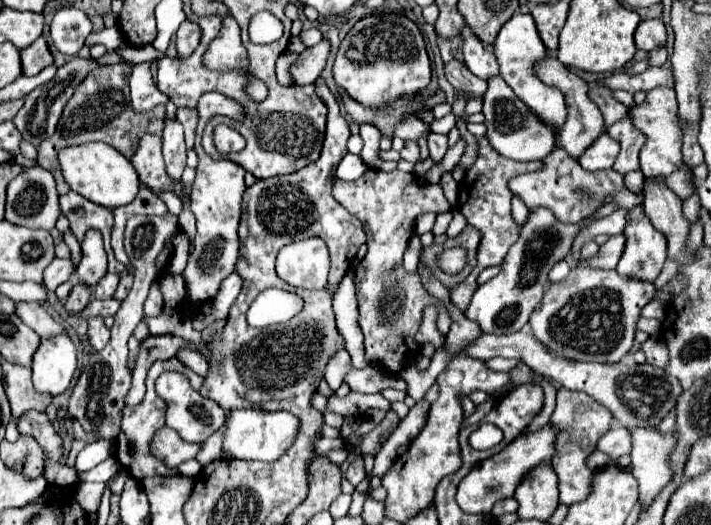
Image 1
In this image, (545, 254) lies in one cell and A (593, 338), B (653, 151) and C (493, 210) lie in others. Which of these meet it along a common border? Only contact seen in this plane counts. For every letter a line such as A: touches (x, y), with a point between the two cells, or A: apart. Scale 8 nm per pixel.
A: touches (537, 306)
B: apart
C: touches (511, 246)

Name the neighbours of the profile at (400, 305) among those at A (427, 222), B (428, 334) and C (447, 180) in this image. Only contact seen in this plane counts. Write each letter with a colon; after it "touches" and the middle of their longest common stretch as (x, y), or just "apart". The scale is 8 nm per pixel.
A: touches (421, 214)
B: touches (421, 323)
C: touches (445, 195)

